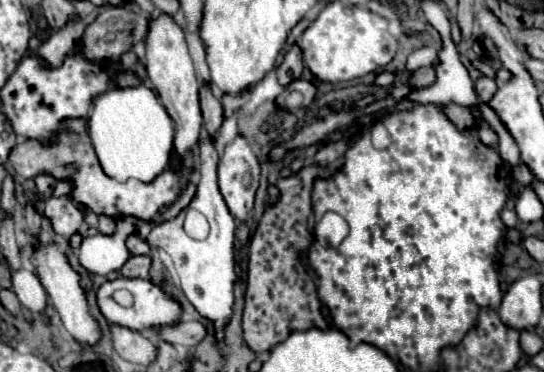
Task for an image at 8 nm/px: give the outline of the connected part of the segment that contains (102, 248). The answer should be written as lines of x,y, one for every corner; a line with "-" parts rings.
127,216
119,219
117,230
111,236
95,234
95,236
83,238
79,248
79,264
91,274
113,276
115,272
121,270
121,266
131,256
125,246
127,236
146,225
147,223
142,220

